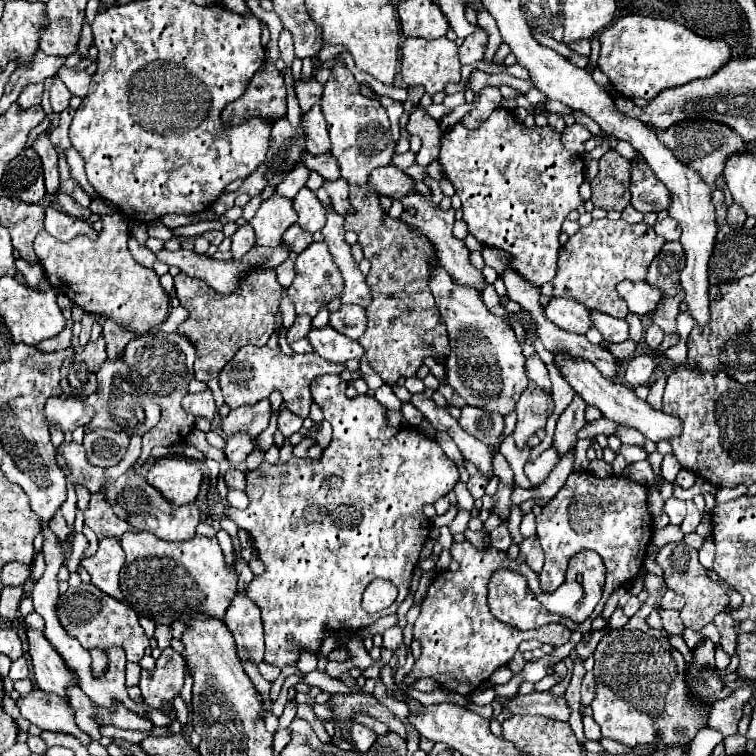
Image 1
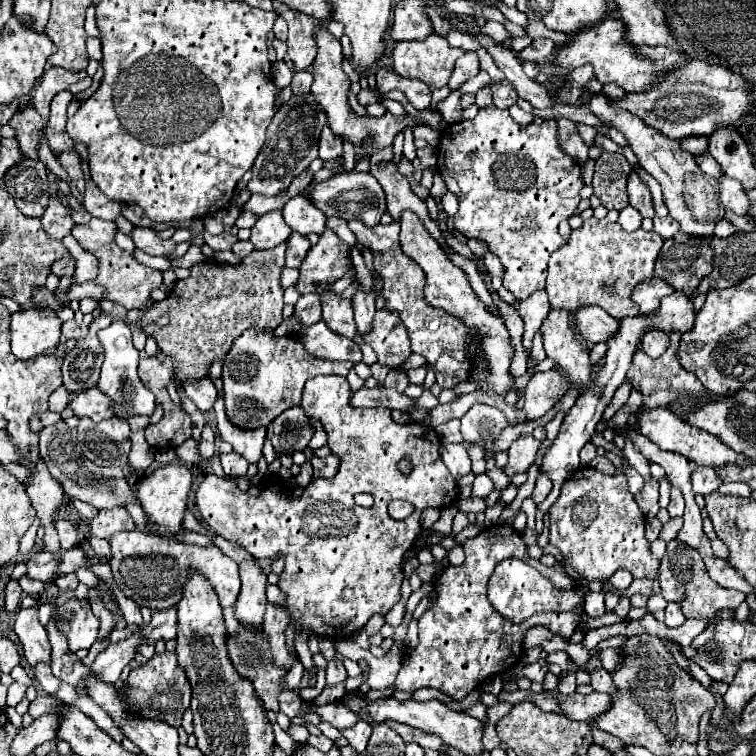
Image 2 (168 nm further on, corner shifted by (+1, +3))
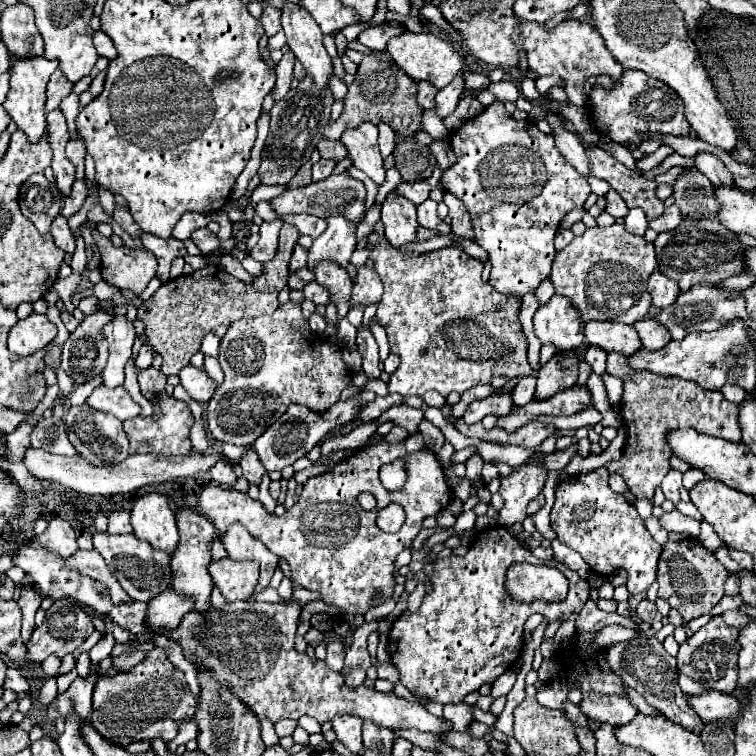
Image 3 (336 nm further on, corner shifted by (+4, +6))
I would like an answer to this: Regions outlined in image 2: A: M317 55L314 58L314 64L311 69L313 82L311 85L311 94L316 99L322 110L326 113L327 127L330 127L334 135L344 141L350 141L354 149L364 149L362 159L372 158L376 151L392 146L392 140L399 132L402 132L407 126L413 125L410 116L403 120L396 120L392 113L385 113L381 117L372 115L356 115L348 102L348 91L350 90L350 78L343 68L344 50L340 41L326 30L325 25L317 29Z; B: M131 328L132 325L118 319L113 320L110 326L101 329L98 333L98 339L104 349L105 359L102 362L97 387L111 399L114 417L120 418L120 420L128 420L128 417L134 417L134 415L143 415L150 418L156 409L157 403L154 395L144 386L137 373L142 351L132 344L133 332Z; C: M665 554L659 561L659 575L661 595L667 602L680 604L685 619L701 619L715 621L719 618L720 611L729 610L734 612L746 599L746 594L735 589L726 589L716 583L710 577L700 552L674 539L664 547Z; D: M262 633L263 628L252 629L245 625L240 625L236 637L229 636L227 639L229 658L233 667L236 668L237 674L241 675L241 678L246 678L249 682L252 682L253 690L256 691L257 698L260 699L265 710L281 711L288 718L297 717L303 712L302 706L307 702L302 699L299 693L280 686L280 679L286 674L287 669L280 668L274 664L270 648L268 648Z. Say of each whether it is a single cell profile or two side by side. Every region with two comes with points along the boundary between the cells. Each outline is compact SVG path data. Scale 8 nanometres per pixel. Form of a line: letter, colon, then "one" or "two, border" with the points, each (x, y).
A: one
B: one
C: one
D: one

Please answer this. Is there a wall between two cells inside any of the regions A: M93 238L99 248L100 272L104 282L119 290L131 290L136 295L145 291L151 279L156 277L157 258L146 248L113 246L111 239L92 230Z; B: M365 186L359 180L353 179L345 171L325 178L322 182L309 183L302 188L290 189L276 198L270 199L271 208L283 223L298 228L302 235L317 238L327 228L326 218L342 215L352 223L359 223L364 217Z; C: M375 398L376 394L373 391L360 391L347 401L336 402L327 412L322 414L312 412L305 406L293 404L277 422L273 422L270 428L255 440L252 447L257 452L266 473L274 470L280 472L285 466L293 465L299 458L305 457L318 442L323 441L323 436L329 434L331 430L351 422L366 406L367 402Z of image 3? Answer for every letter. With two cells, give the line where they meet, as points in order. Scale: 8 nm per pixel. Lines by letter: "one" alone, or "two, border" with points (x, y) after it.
A: one
B: two, border (281, 218), (285, 214), (303, 212), (325, 219)
C: one

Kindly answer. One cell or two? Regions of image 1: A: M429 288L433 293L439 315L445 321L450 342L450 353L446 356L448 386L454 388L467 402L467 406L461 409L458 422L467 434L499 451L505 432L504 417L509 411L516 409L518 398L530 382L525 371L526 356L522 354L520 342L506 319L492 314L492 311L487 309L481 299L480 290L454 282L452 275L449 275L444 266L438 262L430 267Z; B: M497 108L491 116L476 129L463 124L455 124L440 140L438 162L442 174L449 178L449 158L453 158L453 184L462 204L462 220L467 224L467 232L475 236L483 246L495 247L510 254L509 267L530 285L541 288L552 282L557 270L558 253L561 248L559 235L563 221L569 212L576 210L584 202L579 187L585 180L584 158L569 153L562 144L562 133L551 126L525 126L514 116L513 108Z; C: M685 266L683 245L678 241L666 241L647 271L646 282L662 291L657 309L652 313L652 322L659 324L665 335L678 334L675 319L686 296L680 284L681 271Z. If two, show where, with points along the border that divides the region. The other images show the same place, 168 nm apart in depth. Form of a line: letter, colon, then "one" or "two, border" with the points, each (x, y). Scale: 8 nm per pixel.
A: two, border (467, 405), (471, 404), (489, 411), (497, 411), (504, 416)
B: one
C: one

